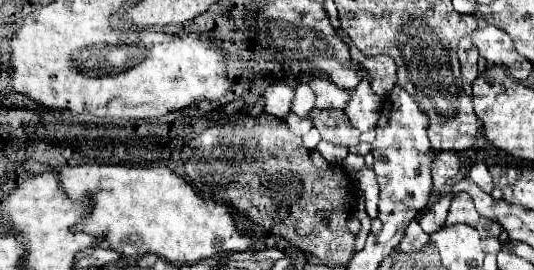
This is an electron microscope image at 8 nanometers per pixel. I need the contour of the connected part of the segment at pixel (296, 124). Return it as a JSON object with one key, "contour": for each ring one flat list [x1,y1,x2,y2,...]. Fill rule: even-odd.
{"contour":[[290,114,290,116,286,118,286,124,288,124,288,128,290,128,294,134,298,134,298,136,304,136,304,134,310,132,310,128,314,126,312,120,302,120,302,118,298,118,296,114]]}

